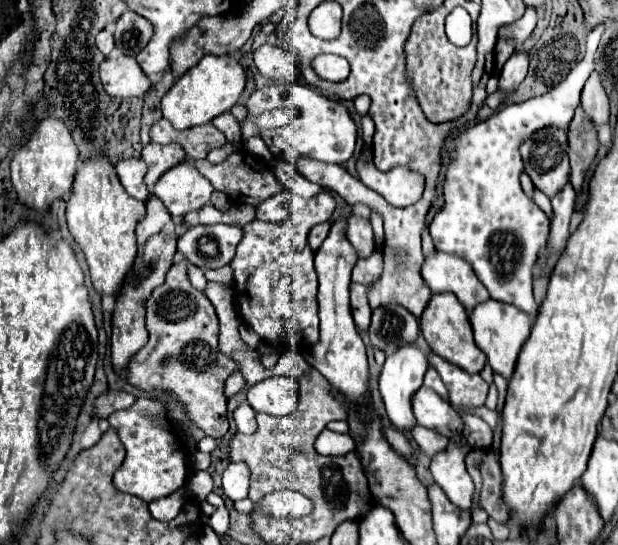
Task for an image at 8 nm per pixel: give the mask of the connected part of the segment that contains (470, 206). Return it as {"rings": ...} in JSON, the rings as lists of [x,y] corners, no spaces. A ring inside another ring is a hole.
{"rings":[[[589,36],[585,58],[547,94],[529,98],[521,104],[505,104],[485,122],[479,122],[453,138],[451,162],[443,184],[445,202],[429,224],[437,250],[463,256],[473,266],[491,298],[517,306],[531,316],[531,322],[537,318],[537,304],[531,290],[533,260],[537,260],[537,252],[549,234],[549,218],[519,184],[519,174],[523,170],[519,144],[537,128],[569,126],[579,106],[581,90],[595,70],[593,54],[597,40],[599,36]]]}

